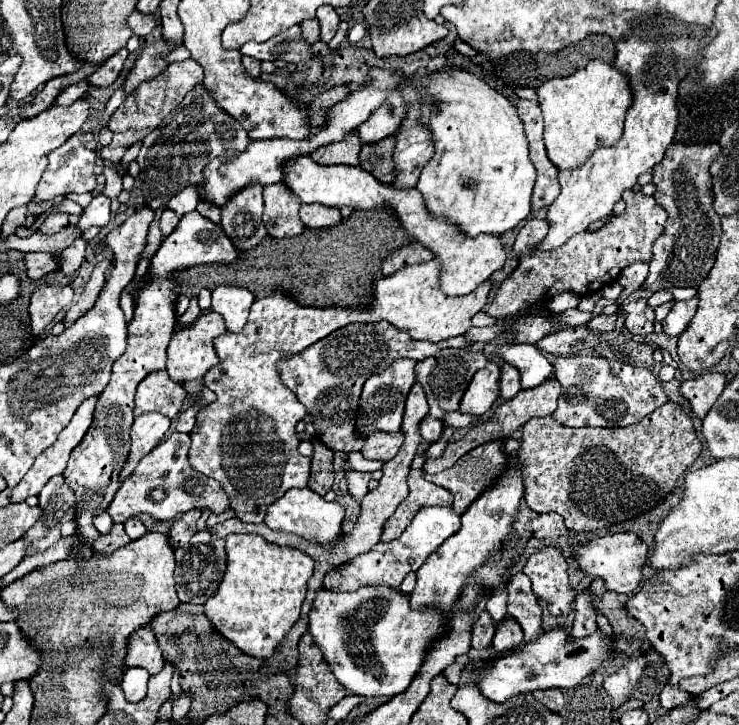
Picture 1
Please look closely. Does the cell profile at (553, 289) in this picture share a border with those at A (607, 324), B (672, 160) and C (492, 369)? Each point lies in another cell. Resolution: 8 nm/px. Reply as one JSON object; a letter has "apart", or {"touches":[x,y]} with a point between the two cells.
{"A":"apart","B":{"touches":[665,225]},"C":"apart"}

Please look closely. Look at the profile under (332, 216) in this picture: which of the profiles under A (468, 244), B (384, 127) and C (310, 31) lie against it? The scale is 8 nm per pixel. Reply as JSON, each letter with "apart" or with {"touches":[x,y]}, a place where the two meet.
{"A":{"touches":[321,204]},"B":"apart","C":"apart"}

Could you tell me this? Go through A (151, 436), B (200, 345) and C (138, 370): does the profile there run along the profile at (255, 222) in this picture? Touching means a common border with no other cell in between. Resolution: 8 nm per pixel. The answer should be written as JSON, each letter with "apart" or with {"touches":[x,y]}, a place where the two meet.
{"A":"apart","B":"apart","C":{"touches":[228,238]}}

